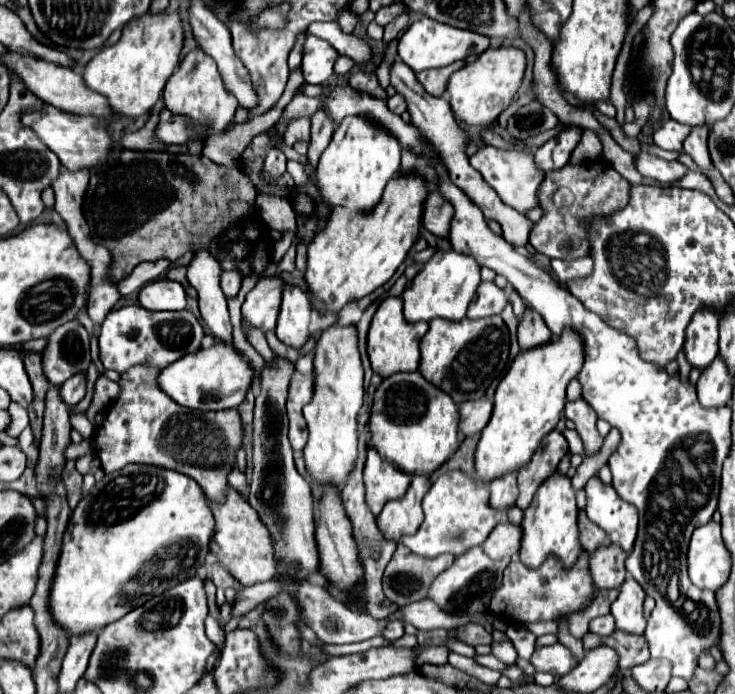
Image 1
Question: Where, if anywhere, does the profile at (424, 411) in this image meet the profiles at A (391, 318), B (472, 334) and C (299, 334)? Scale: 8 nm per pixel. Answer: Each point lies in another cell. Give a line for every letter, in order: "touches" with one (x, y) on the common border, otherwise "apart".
A: touches (400, 371)
B: touches (438, 386)
C: apart

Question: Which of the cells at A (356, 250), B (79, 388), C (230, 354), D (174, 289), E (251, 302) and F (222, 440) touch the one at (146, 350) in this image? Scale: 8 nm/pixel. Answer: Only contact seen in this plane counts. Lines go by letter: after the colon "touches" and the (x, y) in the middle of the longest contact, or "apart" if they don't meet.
A: apart
B: apart
C: touches (179, 358)
D: touches (158, 310)
E: apart
F: touches (144, 366)

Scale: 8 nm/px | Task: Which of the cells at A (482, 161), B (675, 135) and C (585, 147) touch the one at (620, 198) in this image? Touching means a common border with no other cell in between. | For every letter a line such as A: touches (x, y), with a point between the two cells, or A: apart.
A: touches (538, 189)
B: apart
C: touches (586, 163)

